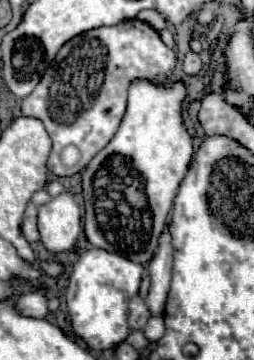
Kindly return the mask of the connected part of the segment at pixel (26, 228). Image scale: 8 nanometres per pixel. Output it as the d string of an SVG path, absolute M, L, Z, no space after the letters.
M30 202L28 208L26 208L26 214L24 214L24 224L22 224L22 232L24 232L24 236L30 244L40 238L38 236L38 226L36 226L36 214L38 214L38 208Z

